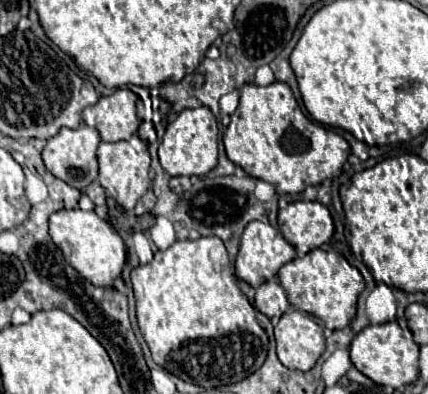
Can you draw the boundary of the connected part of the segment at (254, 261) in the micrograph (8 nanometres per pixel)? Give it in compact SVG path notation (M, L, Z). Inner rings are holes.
M251 221L245 227L243 237L241 237L239 253L235 260L235 274L241 281L245 281L257 289L265 281L275 279L277 271L291 259L295 259L295 247L289 245L277 229L273 229L269 223L263 223L263 221Z

